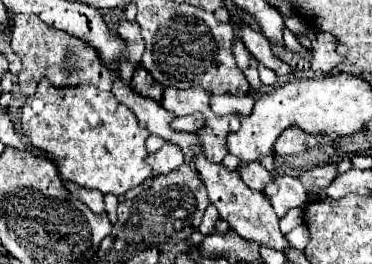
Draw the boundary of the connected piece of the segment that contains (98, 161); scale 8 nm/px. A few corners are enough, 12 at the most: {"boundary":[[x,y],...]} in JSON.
{"boundary":[[44,78],[20,120],[60,176],[120,196],[150,132],[96,86]]}

